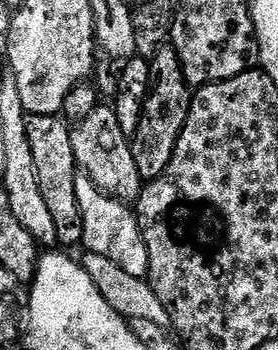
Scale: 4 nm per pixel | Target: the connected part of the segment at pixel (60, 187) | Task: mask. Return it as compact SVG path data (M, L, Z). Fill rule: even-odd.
M30 116L26 121L28 142L32 146L32 159L36 162L36 182L40 182L40 194L44 197L52 222L56 225L56 238L63 249L70 250L73 244L82 244L84 218L80 214L80 202L76 202L76 178L80 169L70 137L71 125L57 116Z

